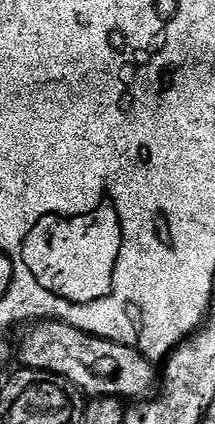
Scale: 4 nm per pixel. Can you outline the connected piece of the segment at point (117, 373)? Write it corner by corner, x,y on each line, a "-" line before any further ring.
57,319
37,322
32,329
32,336
24,343
27,366
33,371
49,371
70,381
85,396
140,401
149,394
147,391
152,386
157,386
157,368
155,371
147,357
139,355
133,347
79,331

